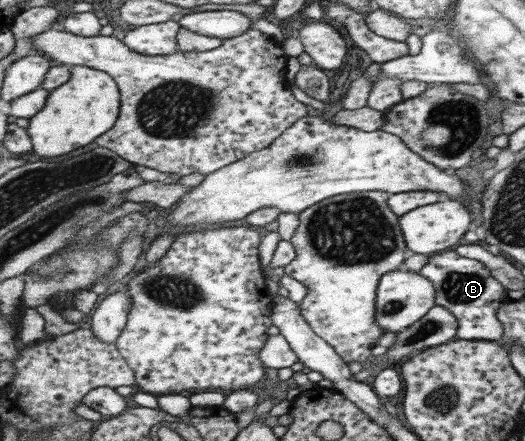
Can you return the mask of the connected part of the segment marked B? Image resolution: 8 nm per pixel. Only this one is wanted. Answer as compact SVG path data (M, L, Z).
M448 250L432 254L419 273L433 281L437 291L437 305L449 308L455 313L459 323L459 339L501 343L505 331L499 320L498 310L503 304L509 302L509 294L505 285L493 277L491 269L485 263L465 258L455 250Z

